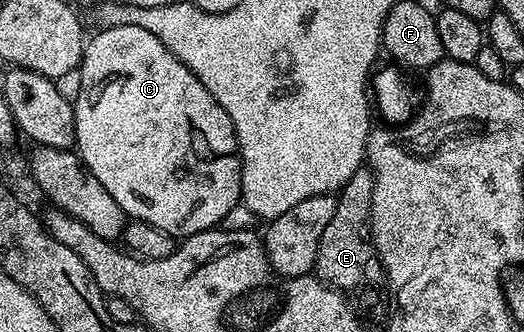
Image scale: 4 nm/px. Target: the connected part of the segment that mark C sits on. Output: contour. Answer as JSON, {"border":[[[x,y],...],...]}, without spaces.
{"border":[[[114,26],[113,28],[101,27],[99,31],[100,33],[93,40],[91,37],[85,43],[84,59],[81,60],[79,66],[82,74],[82,90],[78,90],[78,98],[74,102],[76,110],[75,151],[87,168],[92,171],[94,178],[98,178],[98,182],[102,182],[106,190],[110,190],[110,198],[118,202],[125,217],[141,220],[150,226],[158,226],[158,230],[174,238],[209,232],[211,228],[220,225],[222,218],[226,217],[226,214],[236,204],[241,203],[240,147],[236,141],[236,131],[230,122],[230,114],[226,114],[226,110],[222,110],[222,106],[214,102],[210,90],[206,90],[206,86],[202,86],[202,82],[194,78],[191,70],[182,66],[182,62],[178,62],[178,58],[174,58],[174,54],[170,54],[170,50],[166,50],[166,46],[162,46],[162,42],[158,42],[158,38],[150,34],[150,30],[142,30],[142,26]]]}

